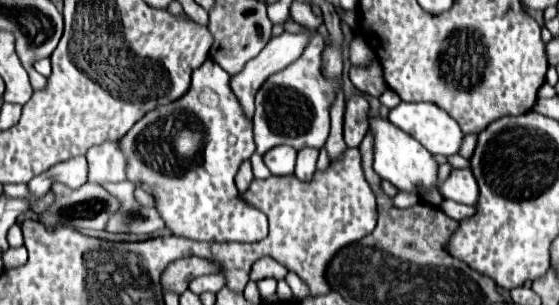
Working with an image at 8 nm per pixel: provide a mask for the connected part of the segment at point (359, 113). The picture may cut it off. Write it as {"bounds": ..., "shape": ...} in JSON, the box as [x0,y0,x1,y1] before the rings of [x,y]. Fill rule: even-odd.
{"bounds":[344,94,368,148],"shape":[[[362,94],[352,96],[346,102],[346,114],[344,114],[344,140],[348,144],[348,148],[358,148],[362,138],[368,132],[368,100]]]}

